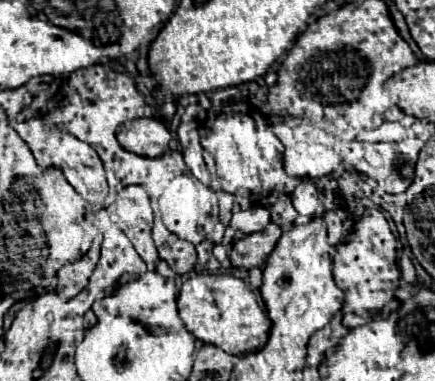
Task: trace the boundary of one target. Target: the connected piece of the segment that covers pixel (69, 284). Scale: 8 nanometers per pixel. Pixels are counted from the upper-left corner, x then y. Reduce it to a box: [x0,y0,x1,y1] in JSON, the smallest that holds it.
[57,234,101,298]

